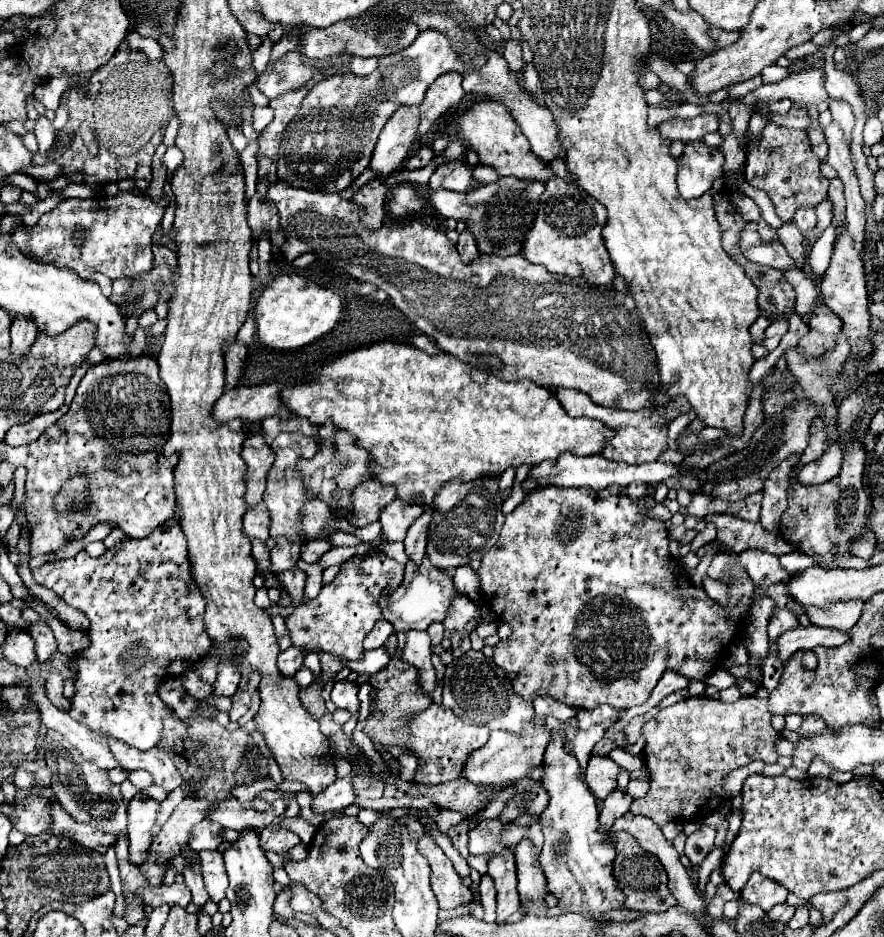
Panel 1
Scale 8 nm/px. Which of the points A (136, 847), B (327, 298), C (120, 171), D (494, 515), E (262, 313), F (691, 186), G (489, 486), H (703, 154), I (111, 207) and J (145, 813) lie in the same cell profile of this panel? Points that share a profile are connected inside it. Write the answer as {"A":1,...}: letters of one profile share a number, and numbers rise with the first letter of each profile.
{"A":1,"B":2,"C":3,"D":4,"E":2,"F":5,"G":4,"H":5,"I":6,"J":1}

